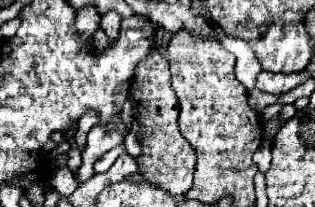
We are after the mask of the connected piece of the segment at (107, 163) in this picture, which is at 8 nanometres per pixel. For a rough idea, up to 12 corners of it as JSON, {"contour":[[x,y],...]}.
{"contour":[[125,145],[115,147],[95,163],[95,173],[107,171],[121,153]]}

